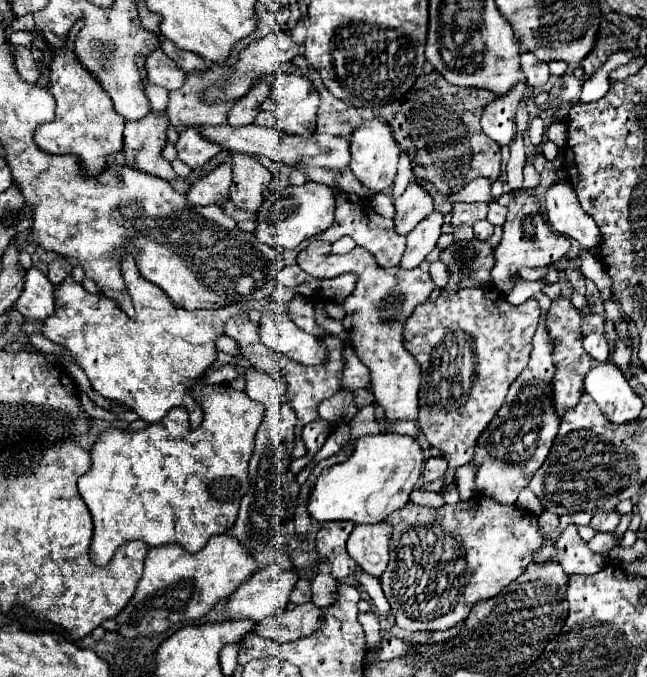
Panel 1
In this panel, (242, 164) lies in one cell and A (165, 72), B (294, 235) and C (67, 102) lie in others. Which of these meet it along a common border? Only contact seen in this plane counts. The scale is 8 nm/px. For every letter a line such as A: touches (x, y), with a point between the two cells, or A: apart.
A: apart
B: touches (261, 203)
C: apart

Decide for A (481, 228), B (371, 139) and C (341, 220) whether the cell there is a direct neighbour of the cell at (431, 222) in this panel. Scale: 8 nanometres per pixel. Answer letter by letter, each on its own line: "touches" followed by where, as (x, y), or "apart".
A: apart
B: apart
C: touches (404, 250)

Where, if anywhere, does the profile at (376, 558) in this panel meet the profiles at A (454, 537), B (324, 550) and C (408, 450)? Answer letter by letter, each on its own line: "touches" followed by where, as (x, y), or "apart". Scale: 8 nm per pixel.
A: touches (389, 546)
B: touches (348, 552)
C: touches (371, 523)

